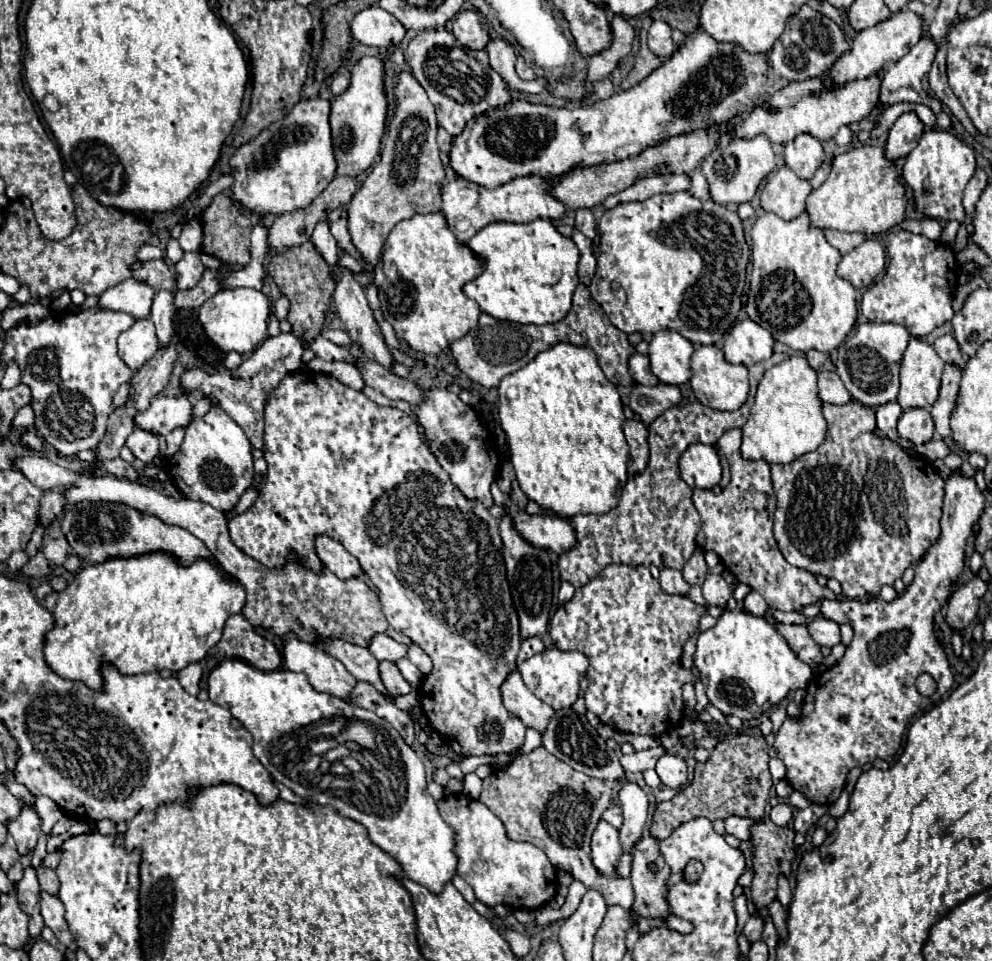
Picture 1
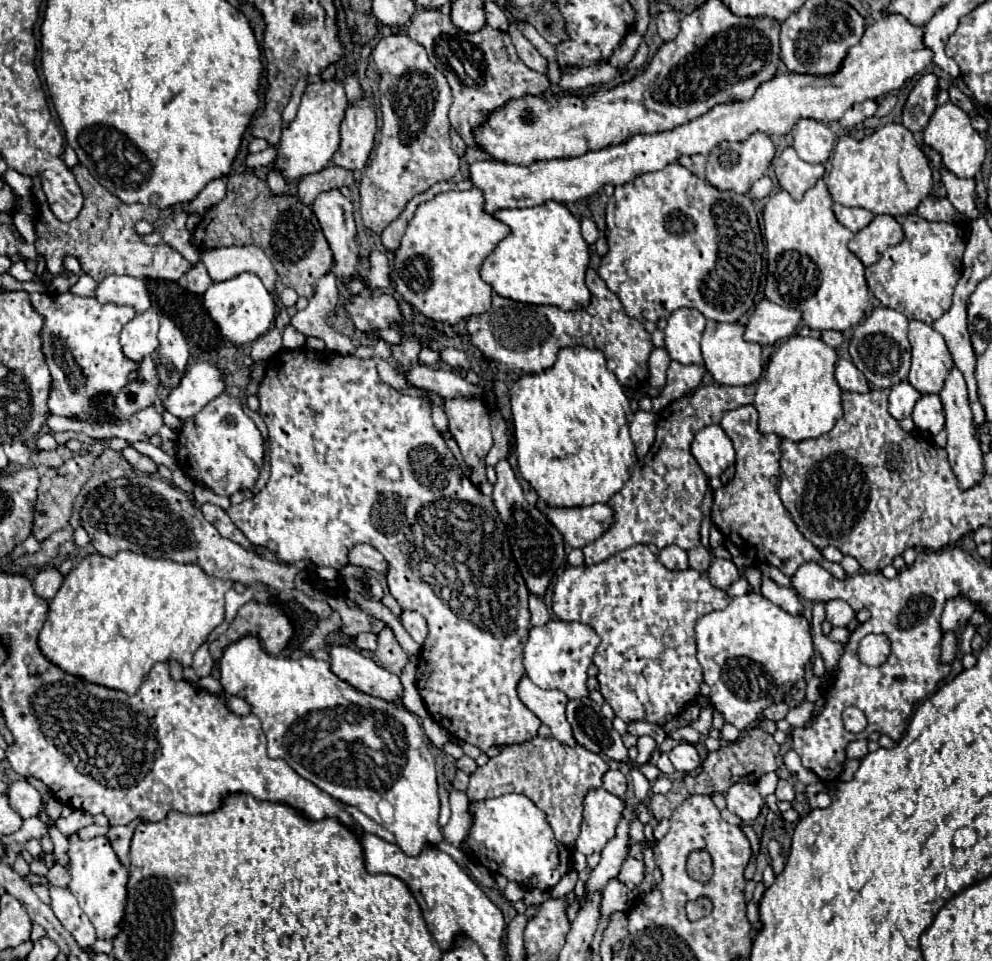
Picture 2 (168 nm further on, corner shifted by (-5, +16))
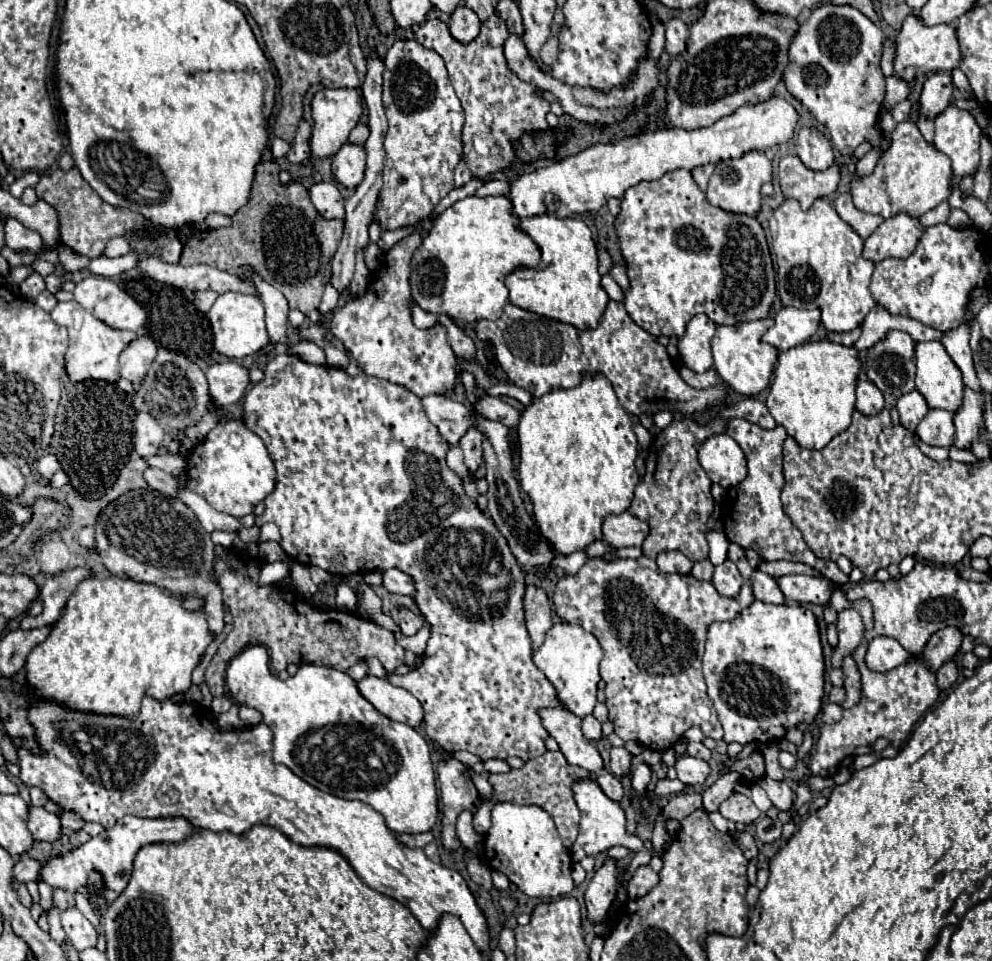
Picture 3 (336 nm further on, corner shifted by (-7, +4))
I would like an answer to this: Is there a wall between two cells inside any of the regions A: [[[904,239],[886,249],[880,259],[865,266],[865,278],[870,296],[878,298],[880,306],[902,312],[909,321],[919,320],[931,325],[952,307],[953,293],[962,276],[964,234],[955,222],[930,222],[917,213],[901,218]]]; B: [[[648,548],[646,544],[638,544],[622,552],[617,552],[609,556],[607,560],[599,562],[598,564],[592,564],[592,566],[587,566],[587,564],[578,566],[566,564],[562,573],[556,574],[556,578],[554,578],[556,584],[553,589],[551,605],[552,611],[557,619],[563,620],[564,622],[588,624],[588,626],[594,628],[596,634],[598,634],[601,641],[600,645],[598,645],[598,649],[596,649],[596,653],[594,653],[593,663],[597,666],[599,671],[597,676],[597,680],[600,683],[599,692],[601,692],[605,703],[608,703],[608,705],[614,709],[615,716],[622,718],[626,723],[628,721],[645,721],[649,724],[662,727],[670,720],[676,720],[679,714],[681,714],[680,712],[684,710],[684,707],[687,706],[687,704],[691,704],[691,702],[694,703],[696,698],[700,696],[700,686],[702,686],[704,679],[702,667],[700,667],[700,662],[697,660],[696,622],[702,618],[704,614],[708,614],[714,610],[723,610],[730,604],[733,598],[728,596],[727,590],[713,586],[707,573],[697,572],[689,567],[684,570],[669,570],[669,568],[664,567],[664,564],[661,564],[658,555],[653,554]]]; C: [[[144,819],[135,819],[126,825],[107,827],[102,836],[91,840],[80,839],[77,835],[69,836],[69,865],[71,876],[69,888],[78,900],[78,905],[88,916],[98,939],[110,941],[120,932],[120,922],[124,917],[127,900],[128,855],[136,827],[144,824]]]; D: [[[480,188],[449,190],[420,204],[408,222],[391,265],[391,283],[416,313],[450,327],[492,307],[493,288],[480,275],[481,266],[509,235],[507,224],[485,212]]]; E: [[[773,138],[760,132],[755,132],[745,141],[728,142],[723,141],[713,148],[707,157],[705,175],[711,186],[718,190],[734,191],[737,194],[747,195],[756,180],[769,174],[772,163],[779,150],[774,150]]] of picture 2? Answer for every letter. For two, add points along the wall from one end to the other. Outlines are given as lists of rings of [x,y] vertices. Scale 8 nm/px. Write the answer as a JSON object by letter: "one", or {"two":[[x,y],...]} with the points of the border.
{"A":"one","B":"one","C":{"two":[[102,835],[111,845],[117,858],[126,865]]},"D":"one","E":"one"}

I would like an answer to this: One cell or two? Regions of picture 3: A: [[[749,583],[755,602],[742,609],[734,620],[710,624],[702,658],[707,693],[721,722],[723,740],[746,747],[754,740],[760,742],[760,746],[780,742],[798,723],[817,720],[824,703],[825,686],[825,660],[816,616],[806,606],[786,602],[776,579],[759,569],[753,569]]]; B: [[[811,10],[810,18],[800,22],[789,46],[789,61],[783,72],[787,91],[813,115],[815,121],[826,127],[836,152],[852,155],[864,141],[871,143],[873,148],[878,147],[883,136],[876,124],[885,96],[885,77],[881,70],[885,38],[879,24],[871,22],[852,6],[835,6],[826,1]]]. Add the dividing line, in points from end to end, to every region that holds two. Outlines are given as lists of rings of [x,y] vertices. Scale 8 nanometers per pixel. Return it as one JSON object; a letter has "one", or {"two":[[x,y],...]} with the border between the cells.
{"A":{"two":[[755,600],[759,599],[766,603],[776,604],[786,602]]},"B":"one"}

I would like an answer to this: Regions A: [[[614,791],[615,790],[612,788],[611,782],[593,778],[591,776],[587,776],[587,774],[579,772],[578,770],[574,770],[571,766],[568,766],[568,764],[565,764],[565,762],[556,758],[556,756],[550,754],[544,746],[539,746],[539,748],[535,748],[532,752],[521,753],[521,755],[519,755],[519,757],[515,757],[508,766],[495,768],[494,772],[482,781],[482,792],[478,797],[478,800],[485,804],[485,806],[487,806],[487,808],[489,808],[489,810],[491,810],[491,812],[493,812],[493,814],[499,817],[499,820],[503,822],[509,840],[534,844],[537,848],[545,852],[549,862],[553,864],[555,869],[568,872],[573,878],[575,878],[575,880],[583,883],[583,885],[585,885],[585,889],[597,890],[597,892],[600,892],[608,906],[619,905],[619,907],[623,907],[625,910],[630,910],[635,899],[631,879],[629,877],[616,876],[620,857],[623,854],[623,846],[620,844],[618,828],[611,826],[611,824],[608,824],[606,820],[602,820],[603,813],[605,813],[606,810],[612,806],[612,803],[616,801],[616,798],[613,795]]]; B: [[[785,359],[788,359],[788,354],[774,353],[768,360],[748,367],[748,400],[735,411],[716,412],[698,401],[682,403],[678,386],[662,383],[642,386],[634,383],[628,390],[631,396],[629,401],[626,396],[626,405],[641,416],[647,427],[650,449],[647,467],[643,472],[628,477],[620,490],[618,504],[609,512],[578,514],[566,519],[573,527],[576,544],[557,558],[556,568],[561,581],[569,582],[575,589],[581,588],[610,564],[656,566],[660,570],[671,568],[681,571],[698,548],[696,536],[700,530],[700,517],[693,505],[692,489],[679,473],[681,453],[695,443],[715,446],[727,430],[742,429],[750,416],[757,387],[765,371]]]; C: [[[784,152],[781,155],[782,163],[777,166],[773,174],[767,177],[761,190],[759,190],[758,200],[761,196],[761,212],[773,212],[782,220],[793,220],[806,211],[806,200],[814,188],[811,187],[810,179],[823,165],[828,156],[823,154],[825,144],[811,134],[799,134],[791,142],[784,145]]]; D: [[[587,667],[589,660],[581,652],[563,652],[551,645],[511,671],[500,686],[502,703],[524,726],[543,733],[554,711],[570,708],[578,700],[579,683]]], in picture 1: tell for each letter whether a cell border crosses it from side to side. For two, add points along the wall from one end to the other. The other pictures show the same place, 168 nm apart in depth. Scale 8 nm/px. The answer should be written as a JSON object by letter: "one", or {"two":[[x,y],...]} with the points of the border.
{"A":{"two":[[601,818],[595,825],[590,839],[591,862],[599,872],[615,875]]},"B":{"two":[[682,403],[666,409],[646,425]]},"C":{"two":[[782,163],[798,177],[809,181]]},"D":{"two":[[516,668],[522,681],[554,710]]}}

